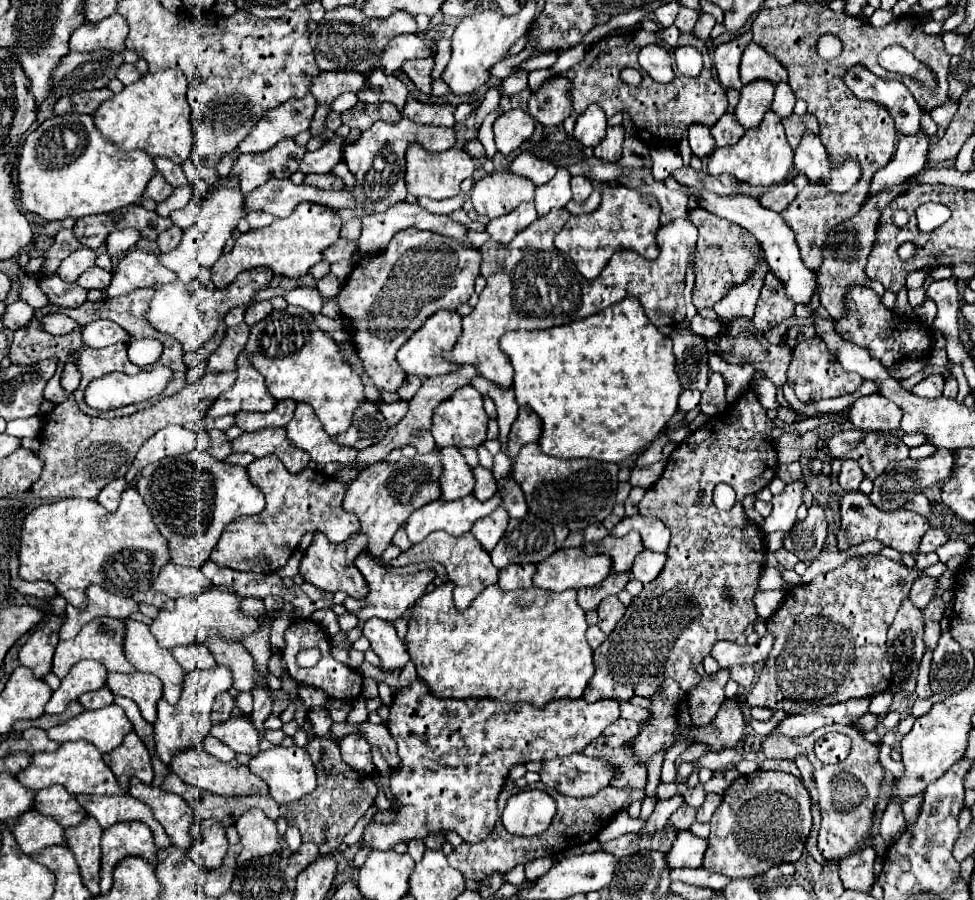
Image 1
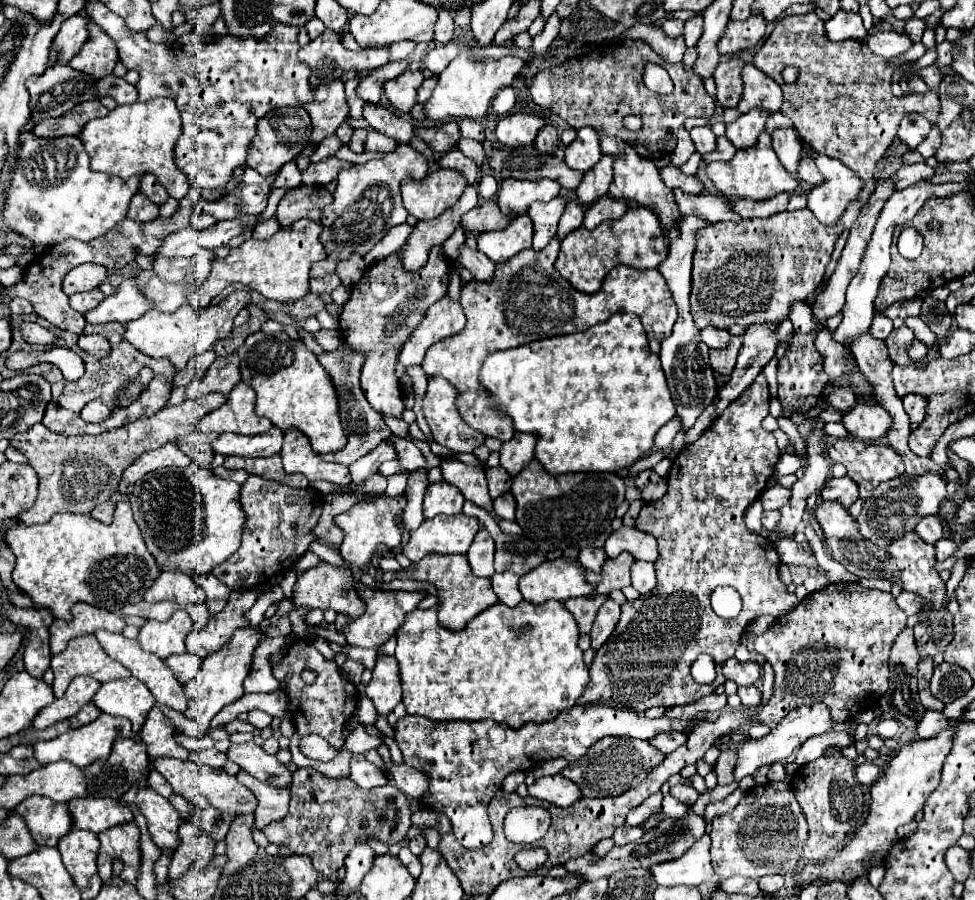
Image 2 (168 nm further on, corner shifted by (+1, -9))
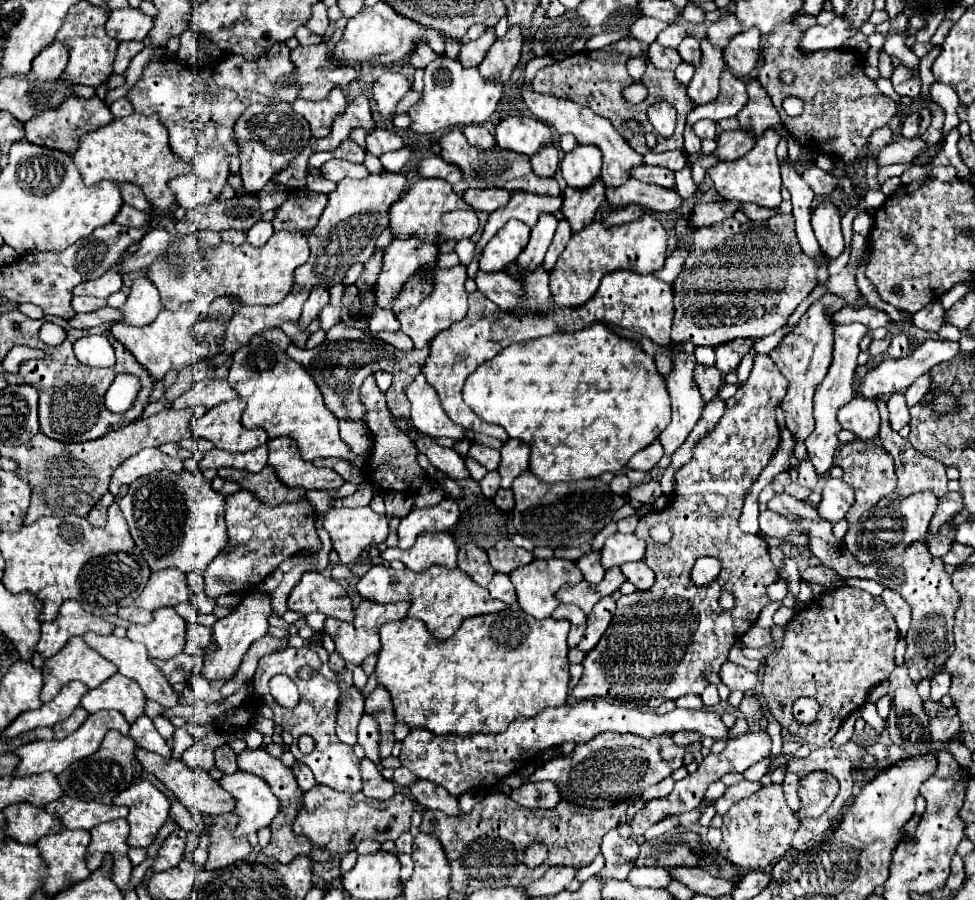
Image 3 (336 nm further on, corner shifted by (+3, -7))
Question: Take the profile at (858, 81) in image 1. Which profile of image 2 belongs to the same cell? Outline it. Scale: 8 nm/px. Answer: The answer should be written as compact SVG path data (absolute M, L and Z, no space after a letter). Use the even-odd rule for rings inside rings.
M908 113L908 115L904 115L904 119L902 119L902 123L900 123L900 139L910 147L910 149L916 149L922 141L924 141L924 137L926 137L926 133L928 133L928 129L930 129L932 125L922 117L922 115L918 115L918 113Z

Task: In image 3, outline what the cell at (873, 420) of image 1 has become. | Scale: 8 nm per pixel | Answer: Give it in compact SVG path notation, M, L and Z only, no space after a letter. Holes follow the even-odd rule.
M854 397L838 409L838 421L842 429L852 431L862 441L870 441L880 431L880 413L874 399Z

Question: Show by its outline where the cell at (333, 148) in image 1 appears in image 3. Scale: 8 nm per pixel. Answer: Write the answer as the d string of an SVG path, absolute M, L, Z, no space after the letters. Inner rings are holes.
M330 159L320 167L320 173L330 179L330 181L340 181L344 177L354 177L354 179L366 179L368 169L364 165L354 165L342 159Z

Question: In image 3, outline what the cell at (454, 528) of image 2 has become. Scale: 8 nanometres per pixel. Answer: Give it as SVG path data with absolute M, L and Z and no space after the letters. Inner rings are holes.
M422 533L414 547L400 551L394 549L394 559L400 559L410 571L422 573L432 565L442 565L448 569L456 567L458 547L450 533Z

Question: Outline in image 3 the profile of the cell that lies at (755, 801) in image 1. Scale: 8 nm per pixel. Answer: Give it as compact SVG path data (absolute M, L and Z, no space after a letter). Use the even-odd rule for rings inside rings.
M768 785L762 787L758 793L754 793L752 797L742 799L730 807L730 811L724 815L724 825L722 825L724 839L718 851L738 869L744 871L766 869L774 861L784 857L796 829L798 829L798 817L790 813L790 807L784 801L782 787Z

